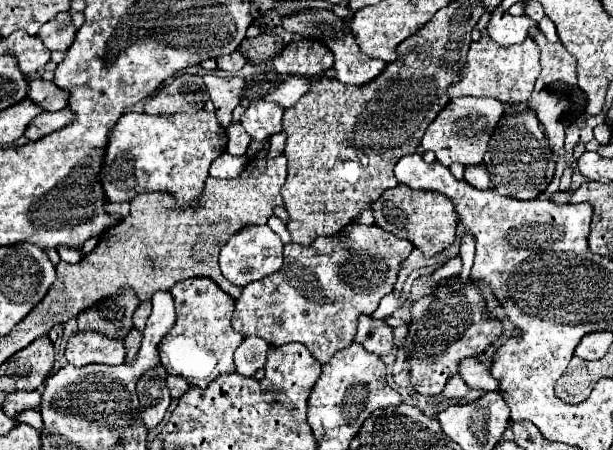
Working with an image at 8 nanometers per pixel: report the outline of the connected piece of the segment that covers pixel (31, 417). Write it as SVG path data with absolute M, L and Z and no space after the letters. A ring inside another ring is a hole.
M26 410L26 412L22 412L20 420L22 420L22 422L26 422L26 424L30 424L30 426L34 426L38 432L42 432L42 430L44 430L42 416L40 416L40 412L36 412L36 410Z

